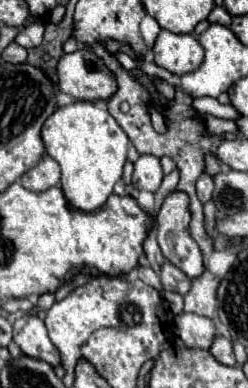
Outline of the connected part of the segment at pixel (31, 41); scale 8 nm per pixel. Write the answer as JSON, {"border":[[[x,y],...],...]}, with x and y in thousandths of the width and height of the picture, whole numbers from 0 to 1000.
{"border":[[[137,52],[81,77],[81,88],[65,93],[65,108],[97,124],[129,124],[129,119],[161,119],[169,93],[177,93],[177,62],[161,52]]]}

